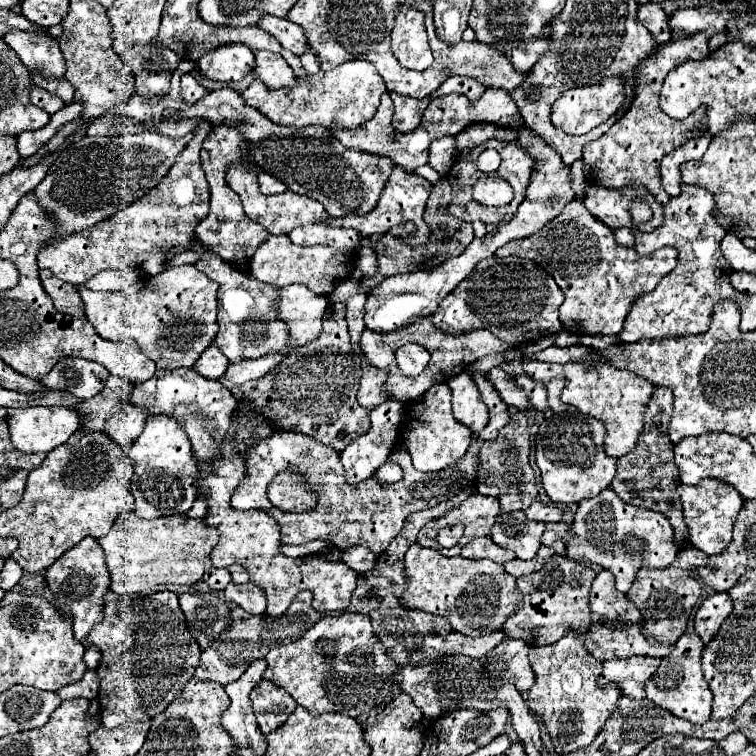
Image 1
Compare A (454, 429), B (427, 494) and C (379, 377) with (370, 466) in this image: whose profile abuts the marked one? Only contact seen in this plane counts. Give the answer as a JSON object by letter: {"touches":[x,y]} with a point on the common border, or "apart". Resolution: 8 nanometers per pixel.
{"A":{"touches":[400,422]},"B":{"touches":[345,473]},"C":{"touches":[380,403]}}

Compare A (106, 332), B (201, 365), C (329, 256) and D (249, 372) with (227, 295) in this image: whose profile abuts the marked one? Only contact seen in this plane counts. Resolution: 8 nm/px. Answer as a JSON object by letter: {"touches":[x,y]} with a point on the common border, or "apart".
{"A":{"touches":[217,298]},"B":{"touches":[222,352]},"C":{"touches":[262,281]},"D":{"touches":[258,357]}}

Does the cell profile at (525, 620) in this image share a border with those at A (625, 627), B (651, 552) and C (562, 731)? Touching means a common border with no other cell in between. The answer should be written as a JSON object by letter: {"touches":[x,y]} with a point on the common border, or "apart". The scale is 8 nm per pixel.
{"A":{"touches":[588,604]},"B":{"touches":[574,559]},"C":{"touches":[559,638]}}

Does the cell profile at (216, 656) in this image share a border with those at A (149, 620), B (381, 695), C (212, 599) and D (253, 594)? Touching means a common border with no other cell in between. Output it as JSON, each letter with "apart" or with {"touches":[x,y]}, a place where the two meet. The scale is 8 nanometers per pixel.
{"A":{"touches":[197,664]},"B":{"touches":[292,641]},"C":{"touches":[222,633]},"D":{"touches":[247,612]}}

